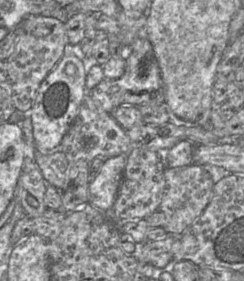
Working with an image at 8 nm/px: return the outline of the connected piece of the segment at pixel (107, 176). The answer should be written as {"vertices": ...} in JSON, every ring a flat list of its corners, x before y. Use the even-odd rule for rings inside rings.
{"vertices":[[126,155,104,160,96,178,88,185,89,203,102,212,111,212,118,193]]}

